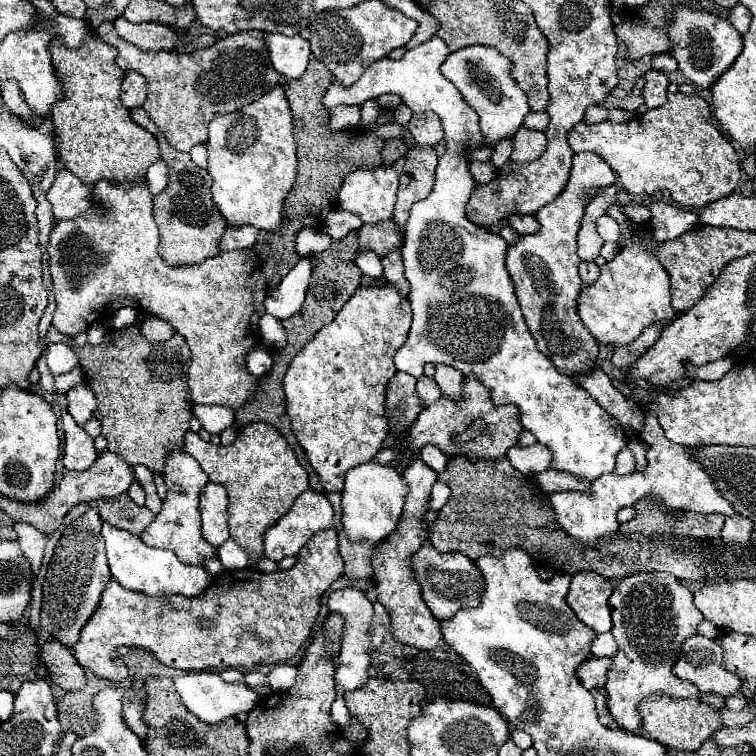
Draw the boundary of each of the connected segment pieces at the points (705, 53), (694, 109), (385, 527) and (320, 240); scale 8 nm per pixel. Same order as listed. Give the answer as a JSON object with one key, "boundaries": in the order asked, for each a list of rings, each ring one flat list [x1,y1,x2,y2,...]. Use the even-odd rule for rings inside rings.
{"boundaries":[[[676,4,676,10,668,18,666,34,670,38,670,54,678,62,678,70,692,80,698,88,710,88,712,82,738,58,742,50,742,36,736,28,716,14,708,10,698,10,690,4]],[[668,92,668,102,660,108,646,110,644,114,634,116,628,122,616,124,616,122,600,122,600,124,586,124,578,122,568,132,568,144,574,152,594,152,602,160,610,164,610,168,618,174,622,186,626,192,634,194,654,194,658,190,670,190,672,198,682,206,704,206,710,202,716,202,720,198,730,196,738,182,740,182,740,164,736,150,732,144,720,134,720,130,714,124,710,106,700,96,684,96,682,92]],[[374,460,360,464,346,474,344,490,342,490,342,530,348,534,348,538,368,538,372,542,378,542,394,532,398,526,404,498,408,494,408,484,394,466,382,466]],[[303,228,296,234,296,252,300,256,312,256,324,252,330,246,330,236,322,228]]]}

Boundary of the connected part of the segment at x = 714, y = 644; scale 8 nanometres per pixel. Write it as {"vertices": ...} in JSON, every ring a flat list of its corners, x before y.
{"vertices":[[696,634,696,636,690,636,684,642,680,658,674,664,674,674,678,678,684,678,684,680,696,684,700,692,712,692,712,694,718,694,718,696,724,696,724,698,740,694,742,678,738,674,734,674,734,672,724,670,722,662,724,662,724,648,720,646,720,642]]}

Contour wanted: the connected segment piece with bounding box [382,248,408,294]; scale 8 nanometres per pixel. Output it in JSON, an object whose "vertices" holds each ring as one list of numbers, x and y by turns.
{"vertices":[[390,250,384,258,382,258,382,266,384,266,384,278,388,282,392,282,402,294,408,294,408,282,404,282,404,266,402,266,402,256,400,250]]}

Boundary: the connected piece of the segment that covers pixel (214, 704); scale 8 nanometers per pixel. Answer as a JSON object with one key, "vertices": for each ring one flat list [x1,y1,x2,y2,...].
{"vertices":[[194,672,194,674,178,676,178,678,174,678,174,686,176,686,184,706,192,714,196,714,200,720,204,720,206,724,218,724,218,722,226,720,228,716,248,712,258,702,258,694,252,688,248,688,246,684,228,684,214,672]]}

